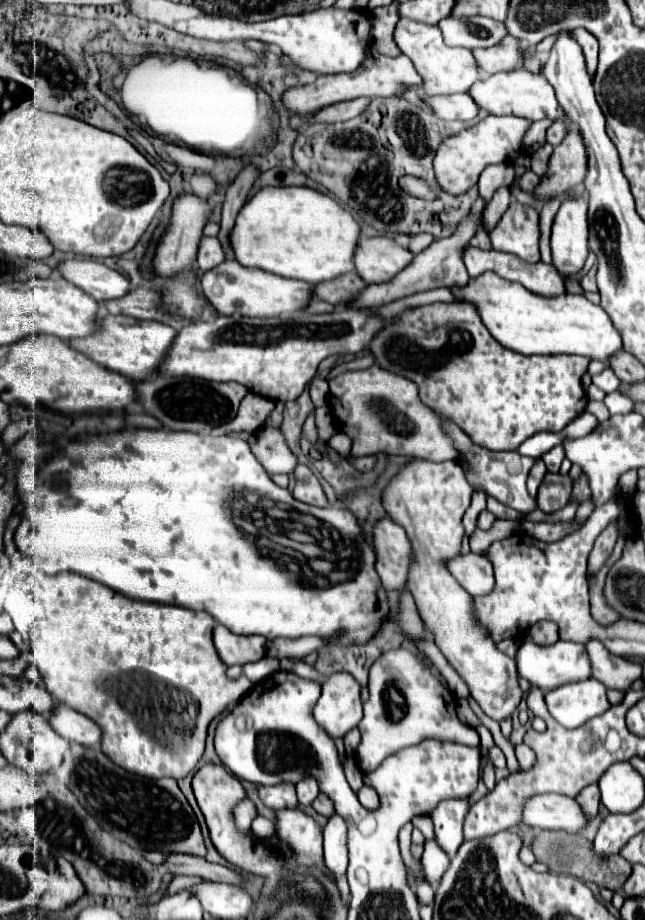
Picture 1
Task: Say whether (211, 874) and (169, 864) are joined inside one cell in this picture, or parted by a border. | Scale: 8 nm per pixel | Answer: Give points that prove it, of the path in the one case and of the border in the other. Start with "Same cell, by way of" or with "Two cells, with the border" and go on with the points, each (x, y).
Same cell, by way of (184, 868)

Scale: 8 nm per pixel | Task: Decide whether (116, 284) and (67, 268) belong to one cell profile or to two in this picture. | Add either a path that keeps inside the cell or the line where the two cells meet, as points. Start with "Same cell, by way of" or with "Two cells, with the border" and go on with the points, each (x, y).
Same cell, by way of (100, 284)

